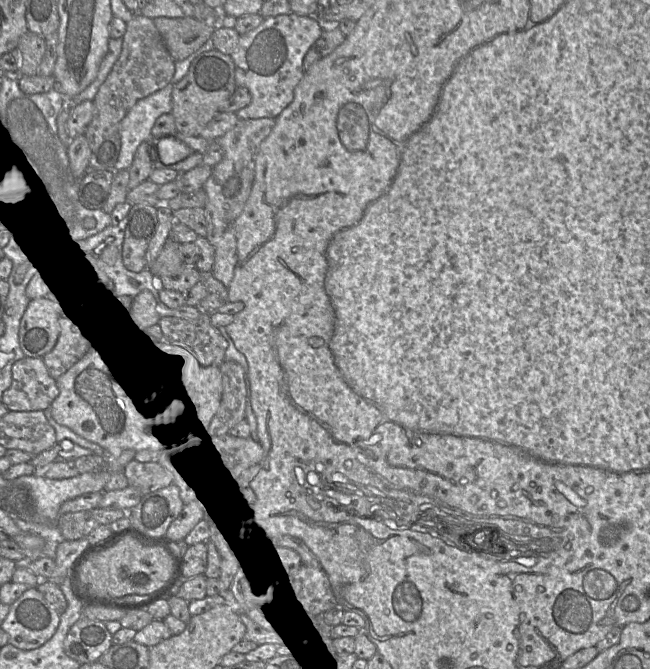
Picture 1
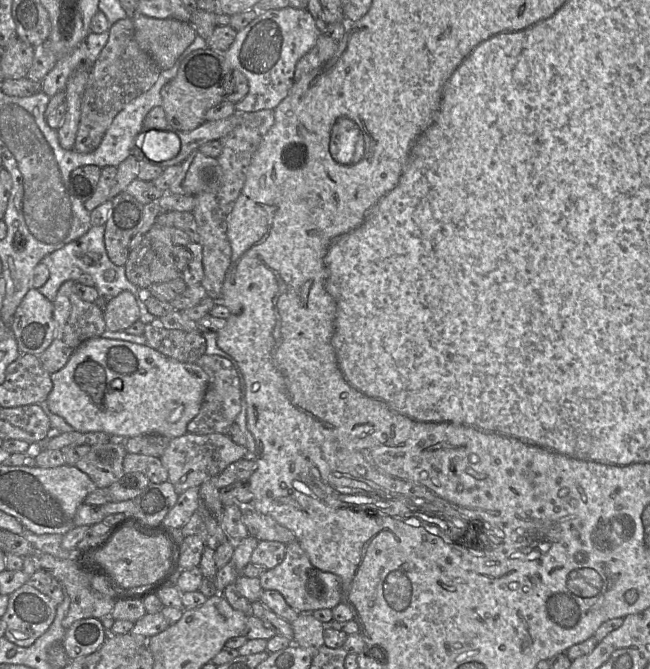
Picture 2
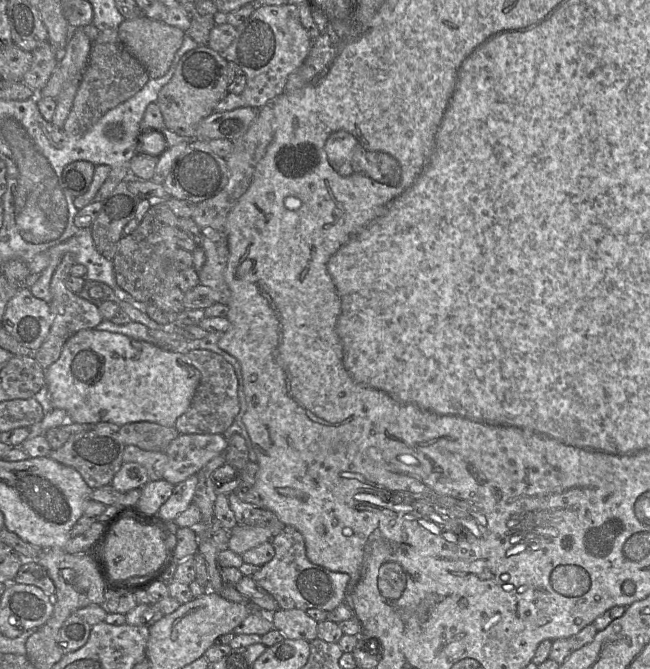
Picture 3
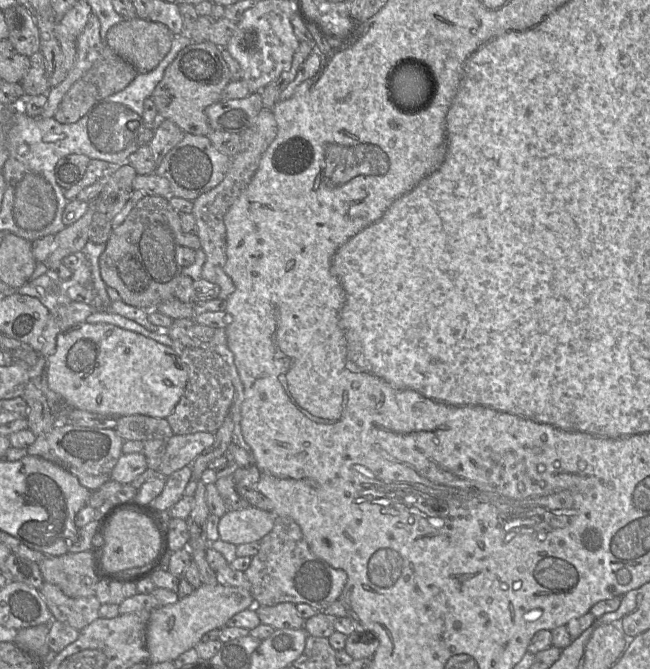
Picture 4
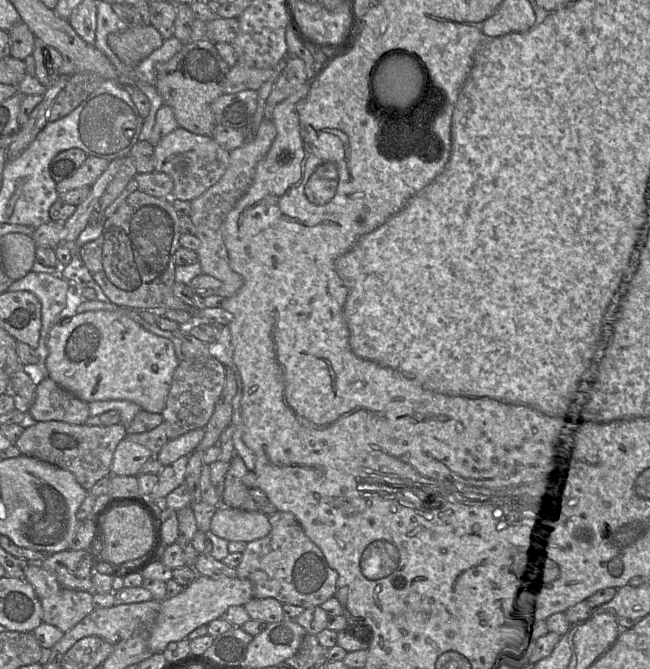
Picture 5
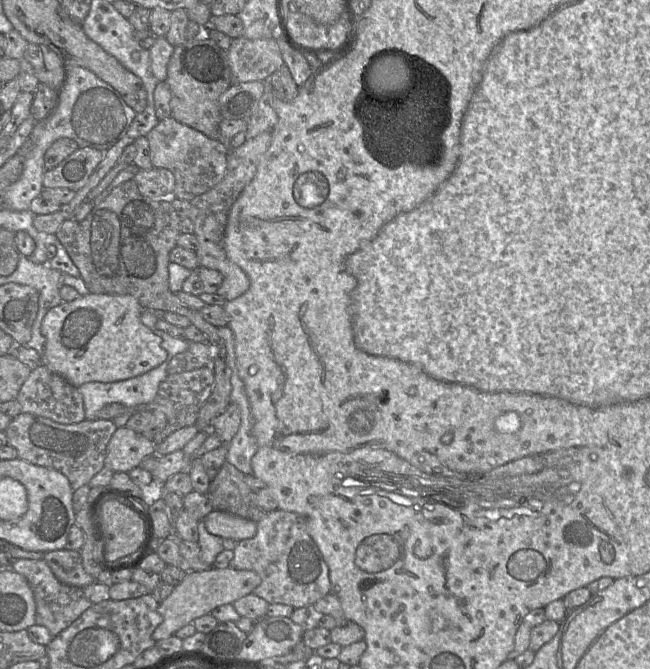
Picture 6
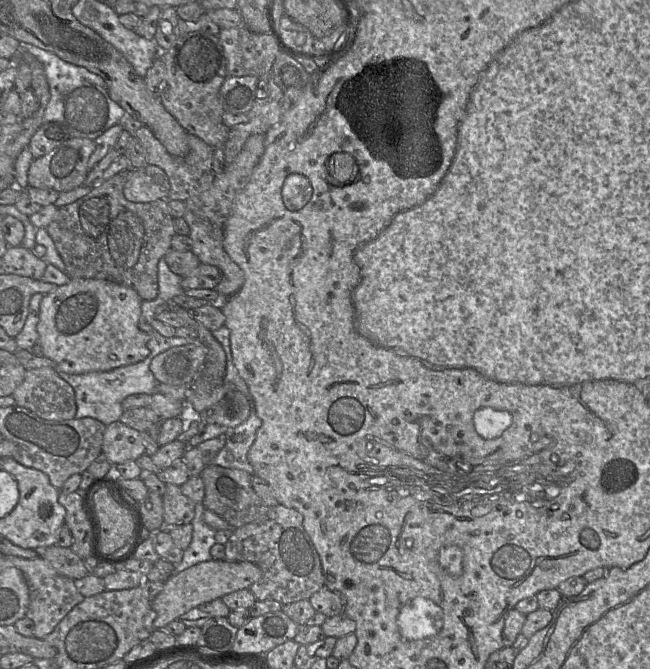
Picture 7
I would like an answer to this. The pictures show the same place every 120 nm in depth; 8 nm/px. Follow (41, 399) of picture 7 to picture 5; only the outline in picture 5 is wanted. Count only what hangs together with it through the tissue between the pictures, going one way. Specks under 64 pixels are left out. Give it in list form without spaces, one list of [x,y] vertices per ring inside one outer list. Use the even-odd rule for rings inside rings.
[[[50,377],[38,379],[35,399],[26,409],[28,422],[61,421],[82,425],[90,417],[88,403],[70,394]]]

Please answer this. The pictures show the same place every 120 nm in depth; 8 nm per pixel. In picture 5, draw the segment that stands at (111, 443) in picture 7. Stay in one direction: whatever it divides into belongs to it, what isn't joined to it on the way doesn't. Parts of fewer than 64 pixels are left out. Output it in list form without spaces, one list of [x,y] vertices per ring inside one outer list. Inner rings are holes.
[[[126,436],[117,445],[111,464],[111,476],[138,476],[139,469],[153,457],[152,452]]]

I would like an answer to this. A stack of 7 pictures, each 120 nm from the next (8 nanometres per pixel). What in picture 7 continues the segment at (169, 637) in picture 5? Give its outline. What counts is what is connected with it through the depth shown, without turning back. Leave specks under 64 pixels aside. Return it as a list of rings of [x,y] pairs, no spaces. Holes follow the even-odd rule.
[[[209,560],[195,564],[181,572],[175,572],[165,583],[163,590],[151,601],[156,612],[153,628],[163,629],[193,608],[242,589],[249,589],[262,577],[261,569],[254,563],[241,561]]]

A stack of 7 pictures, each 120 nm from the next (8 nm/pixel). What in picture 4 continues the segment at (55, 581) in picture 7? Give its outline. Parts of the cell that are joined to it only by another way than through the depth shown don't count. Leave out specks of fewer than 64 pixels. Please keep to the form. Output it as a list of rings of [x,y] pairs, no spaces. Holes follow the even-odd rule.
[[[44,582],[39,589],[52,619],[80,631],[99,617],[101,603],[95,596],[70,598],[57,586]]]

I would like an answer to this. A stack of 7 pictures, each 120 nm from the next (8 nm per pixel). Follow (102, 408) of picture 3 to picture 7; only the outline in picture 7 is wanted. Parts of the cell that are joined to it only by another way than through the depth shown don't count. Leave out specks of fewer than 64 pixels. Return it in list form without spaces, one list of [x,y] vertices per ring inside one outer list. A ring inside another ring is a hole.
[[[72,278],[67,284],[58,286],[55,291],[45,294],[41,300],[39,322],[37,325],[37,332],[39,334],[38,343],[40,346],[41,354],[51,359],[55,363],[55,369],[57,372],[62,371],[68,374],[84,374],[95,371],[110,371],[115,368],[143,361],[150,354],[147,343],[151,338],[151,335],[149,335],[147,331],[140,327],[142,301],[143,299],[141,299],[138,293],[128,286],[100,279]]]

